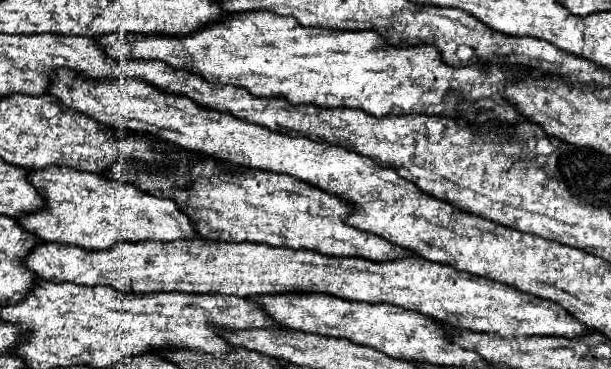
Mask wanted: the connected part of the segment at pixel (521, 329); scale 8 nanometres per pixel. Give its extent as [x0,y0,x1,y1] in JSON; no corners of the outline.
[24,241,594,339]

